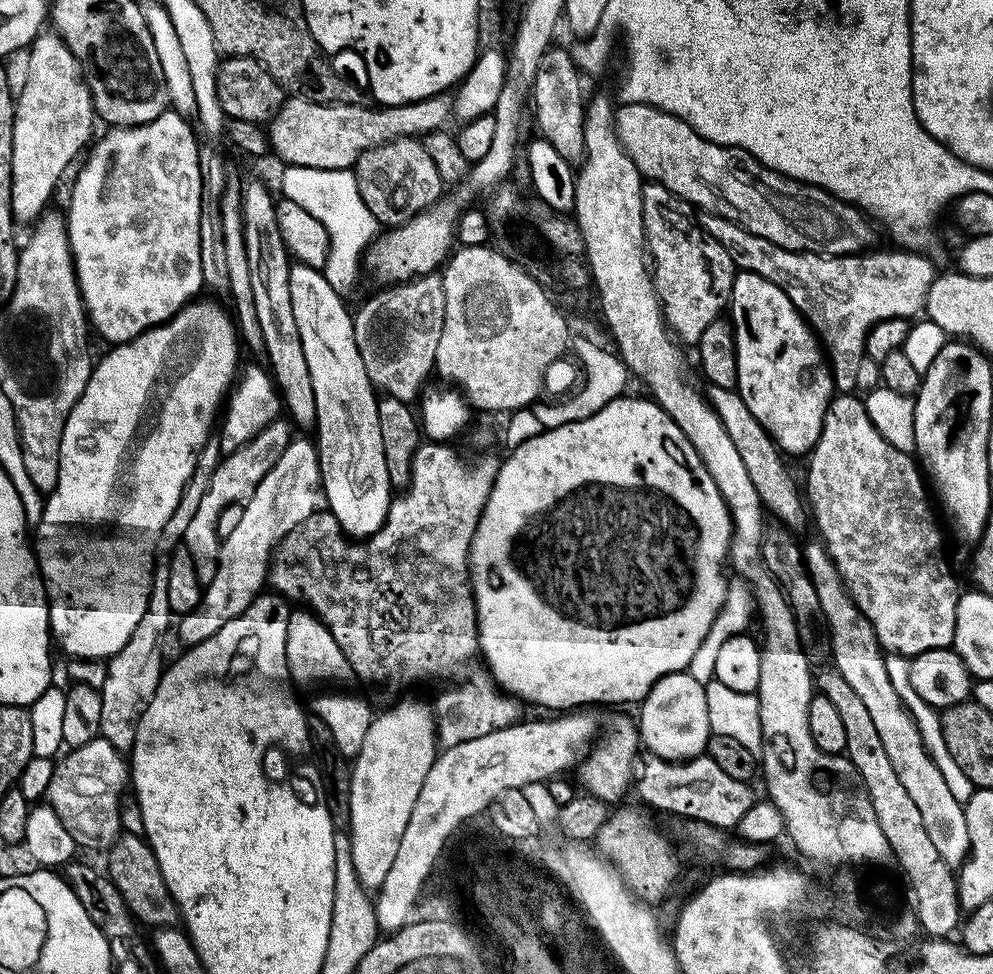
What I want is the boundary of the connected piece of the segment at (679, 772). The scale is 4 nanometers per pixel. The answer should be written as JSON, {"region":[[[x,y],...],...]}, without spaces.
{"region":[[[707,754],[688,760],[661,760],[653,755],[647,759],[644,765],[639,765],[634,792],[636,790],[650,807],[660,812],[732,830],[754,803],[753,785],[738,778],[730,778],[730,774],[725,774],[714,762],[714,758]]]}

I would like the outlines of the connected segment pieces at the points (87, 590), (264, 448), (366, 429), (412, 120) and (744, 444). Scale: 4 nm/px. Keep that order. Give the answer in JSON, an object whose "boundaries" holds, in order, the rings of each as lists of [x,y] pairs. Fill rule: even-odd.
{"boundaries":[[[[197,298],[184,305],[176,315],[166,323],[149,329],[135,340],[127,344],[115,345],[101,360],[95,361],[90,378],[86,382],[86,390],[78,398],[74,410],[70,410],[70,418],[66,418],[66,426],[62,430],[62,446],[58,454],[58,482],[52,492],[47,493],[44,501],[44,513],[39,524],[34,528],[34,551],[40,577],[44,579],[44,589],[48,591],[48,627],[57,649],[60,648],[68,656],[77,656],[80,660],[112,659],[126,642],[130,642],[130,634],[134,634],[134,626],[142,622],[142,614],[146,614],[148,596],[152,593],[152,573],[154,559],[152,551],[161,539],[164,527],[170,522],[170,514],[174,514],[174,506],[178,506],[178,498],[186,495],[184,483],[196,472],[196,458],[209,443],[208,423],[212,415],[221,411],[230,389],[238,376],[236,359],[242,353],[238,343],[238,328],[231,315],[226,316],[210,300]]],[[[287,419],[271,420],[257,436],[250,438],[250,442],[246,442],[238,450],[227,453],[217,463],[214,474],[207,477],[205,484],[208,485],[205,486],[204,493],[200,496],[200,502],[197,504],[196,510],[187,519],[188,526],[183,539],[187,553],[192,557],[196,576],[201,585],[206,586],[211,582],[216,573],[216,568],[220,565],[222,532],[220,536],[219,530],[216,529],[220,524],[220,515],[231,504],[240,506],[252,497],[258,482],[262,482],[262,478],[266,478],[266,474],[272,469],[274,462],[278,462],[282,450],[288,445],[289,440],[293,439],[293,436],[293,429]]],[[[293,263],[288,269],[290,284],[290,310],[293,311],[294,326],[306,360],[310,386],[314,392],[314,443],[316,457],[320,463],[320,488],[322,496],[328,499],[327,511],[340,523],[340,529],[352,538],[371,538],[384,525],[388,507],[394,496],[394,485],[386,466],[386,450],[382,446],[378,396],[370,378],[366,378],[366,366],[358,355],[352,329],[353,313],[344,305],[345,297],[326,282],[323,271],[308,264]]],[[[299,94],[285,99],[266,128],[271,151],[277,152],[285,160],[285,165],[294,168],[348,170],[366,150],[377,148],[391,140],[422,138],[431,132],[439,132],[452,116],[452,96],[448,94],[431,96],[416,104],[371,106],[372,108],[344,103],[320,104],[317,100],[305,100]]],[[[705,383],[703,387],[704,388],[702,388],[702,395],[704,399],[707,400],[710,407],[712,407],[712,409],[714,410],[714,414],[718,414],[718,418],[722,422],[722,426],[726,426],[726,434],[730,434],[730,439],[733,440],[734,446],[738,450],[738,454],[742,457],[742,463],[746,466],[746,474],[750,474],[750,482],[754,482],[754,490],[758,490],[758,498],[760,499],[761,505],[763,505],[763,507],[766,509],[767,515],[771,517],[773,521],[783,524],[785,528],[789,530],[796,530],[796,527],[798,527],[799,524],[802,523],[804,520],[804,512],[800,506],[800,500],[802,504],[802,496],[801,493],[800,496],[798,493],[796,493],[796,488],[787,470],[784,469],[783,464],[780,462],[780,459],[782,459],[782,453],[780,449],[776,447],[775,442],[772,441],[772,437],[769,436],[767,430],[765,430],[765,428],[760,425],[760,423],[758,422],[758,418],[754,418],[754,414],[750,414],[750,410],[748,409],[748,407],[746,407],[746,402],[742,402],[742,398],[740,397],[739,392],[737,392],[735,388],[723,388],[722,386],[714,386],[713,384],[709,383]]]]}

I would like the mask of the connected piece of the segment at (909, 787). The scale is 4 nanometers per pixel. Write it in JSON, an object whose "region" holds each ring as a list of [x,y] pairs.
{"region":[[[816,543],[809,548],[805,547],[803,554],[820,603],[820,615],[826,625],[831,667],[838,674],[842,674],[842,678],[846,678],[850,690],[854,690],[854,694],[866,708],[870,722],[874,724],[877,740],[886,752],[886,758],[890,760],[898,782],[902,782],[906,794],[910,794],[910,802],[914,802],[918,814],[922,814],[926,835],[930,837],[930,842],[934,842],[942,862],[949,866],[959,865],[969,851],[964,804],[956,800],[954,794],[950,794],[946,778],[942,778],[935,760],[925,748],[924,737],[920,734],[915,718],[890,682],[890,674],[884,665],[885,657],[882,655],[880,643],[876,640],[872,623],[852,601],[847,588],[844,587],[844,579],[838,574],[828,552]]]}

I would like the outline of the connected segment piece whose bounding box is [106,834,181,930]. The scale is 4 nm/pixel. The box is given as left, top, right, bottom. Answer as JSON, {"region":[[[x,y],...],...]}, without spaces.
{"region":[[[121,834],[118,837],[107,853],[109,856],[106,875],[114,882],[118,894],[122,894],[126,902],[128,911],[139,923],[141,920],[142,923],[149,924],[149,929],[152,930],[173,927],[181,919],[180,909],[177,908],[176,899],[170,894],[162,878],[162,870],[158,866],[154,850],[149,846],[147,839],[137,836]]]}

